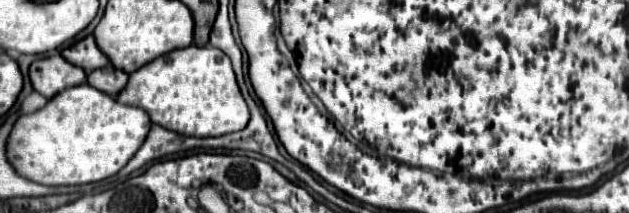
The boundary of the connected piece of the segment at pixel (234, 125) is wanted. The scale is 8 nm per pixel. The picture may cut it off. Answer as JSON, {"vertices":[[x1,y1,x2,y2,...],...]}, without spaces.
{"vertices":[[190,45,150,61,130,75,130,81,118,95,118,101,144,109,152,123,188,137,220,137,234,133,244,129,250,119,230,57,212,45]]}

